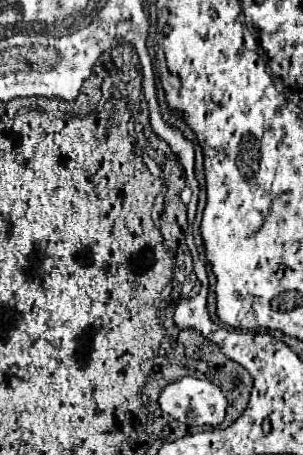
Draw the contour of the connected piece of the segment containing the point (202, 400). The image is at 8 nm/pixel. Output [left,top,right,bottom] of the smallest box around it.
[160,377,228,427]

